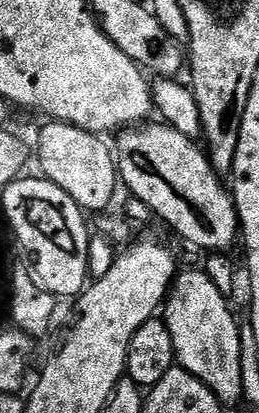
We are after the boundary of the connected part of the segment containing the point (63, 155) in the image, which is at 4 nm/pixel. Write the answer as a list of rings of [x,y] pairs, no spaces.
[[[47,122],[47,127],[38,135],[38,163],[42,166],[41,174],[50,179],[83,212],[102,211],[114,199],[118,187],[120,191],[120,176],[115,152],[105,142],[103,136],[92,131],[85,131],[71,123]]]

